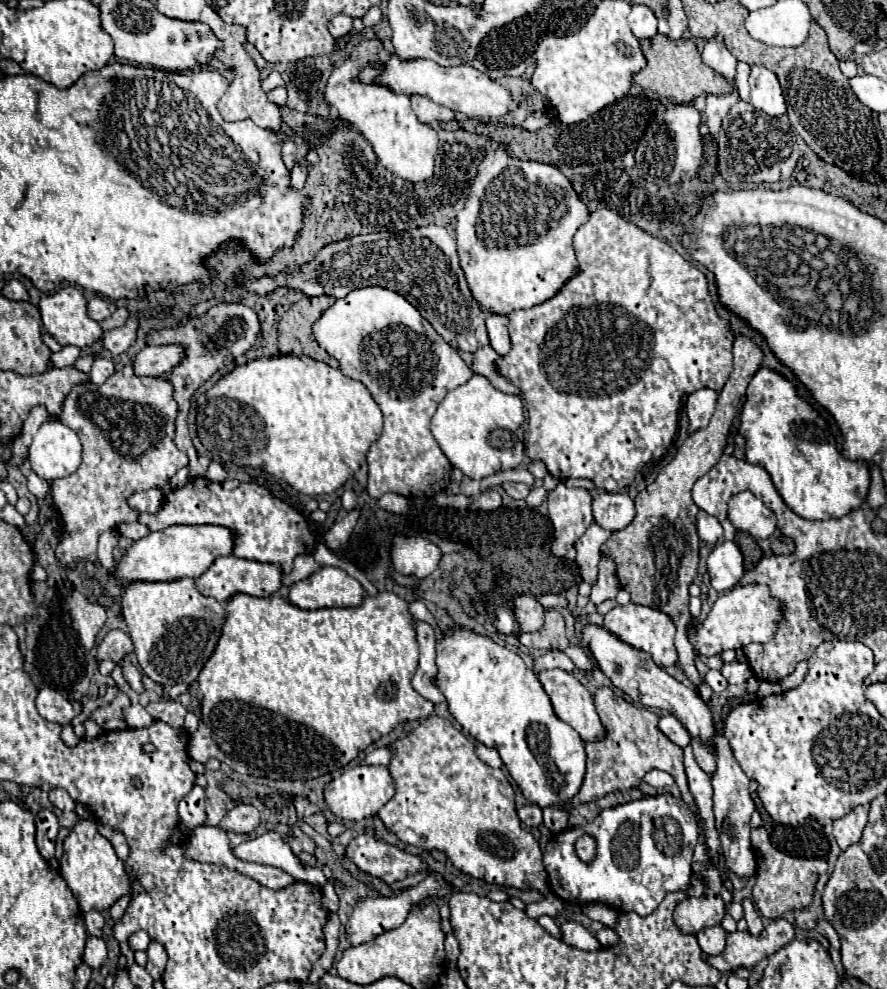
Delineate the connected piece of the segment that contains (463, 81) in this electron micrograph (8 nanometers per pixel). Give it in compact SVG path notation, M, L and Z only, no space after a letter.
M396 55L390 57L388 65L382 69L372 69L366 67L360 73L360 79L364 83L380 83L390 87L394 93L406 93L406 95L428 95L432 101L460 111L466 117L478 117L478 119L502 119L506 113L514 113L520 103L496 81L492 81L486 73L470 67L470 65L460 65L460 67L440 67L434 61L418 59L418 61L402 61Z

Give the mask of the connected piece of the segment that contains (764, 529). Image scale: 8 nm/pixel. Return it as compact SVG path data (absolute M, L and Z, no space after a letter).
M742 491L742 493L734 495L728 501L728 519L732 521L732 525L736 529L740 529L744 533L750 533L754 539L768 539L776 531L776 517L774 517L774 513L758 497L754 497L750 491Z

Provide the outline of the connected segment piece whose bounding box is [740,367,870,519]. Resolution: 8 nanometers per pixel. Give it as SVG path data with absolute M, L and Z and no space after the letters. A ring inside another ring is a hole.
M758 369L754 379L748 385L746 401L742 407L740 417L740 433L746 439L746 461L764 465L770 473L778 493L786 501L786 505L804 519L836 519L844 517L848 511L860 507L866 499L868 485L870 485L870 471L866 463L846 461L838 447L836 447L836 425L826 413L814 411L804 399L798 397L796 387L788 383L784 377L768 371ZM792 427L800 427L800 437L794 435Z

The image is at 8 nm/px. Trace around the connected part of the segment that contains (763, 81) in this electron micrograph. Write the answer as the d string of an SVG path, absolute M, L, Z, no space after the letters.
M752 65L752 73L750 73L750 103L772 115L772 117L782 117L786 113L786 101L782 95L782 87L778 83L776 73L772 73L770 69L762 67L762 65Z

